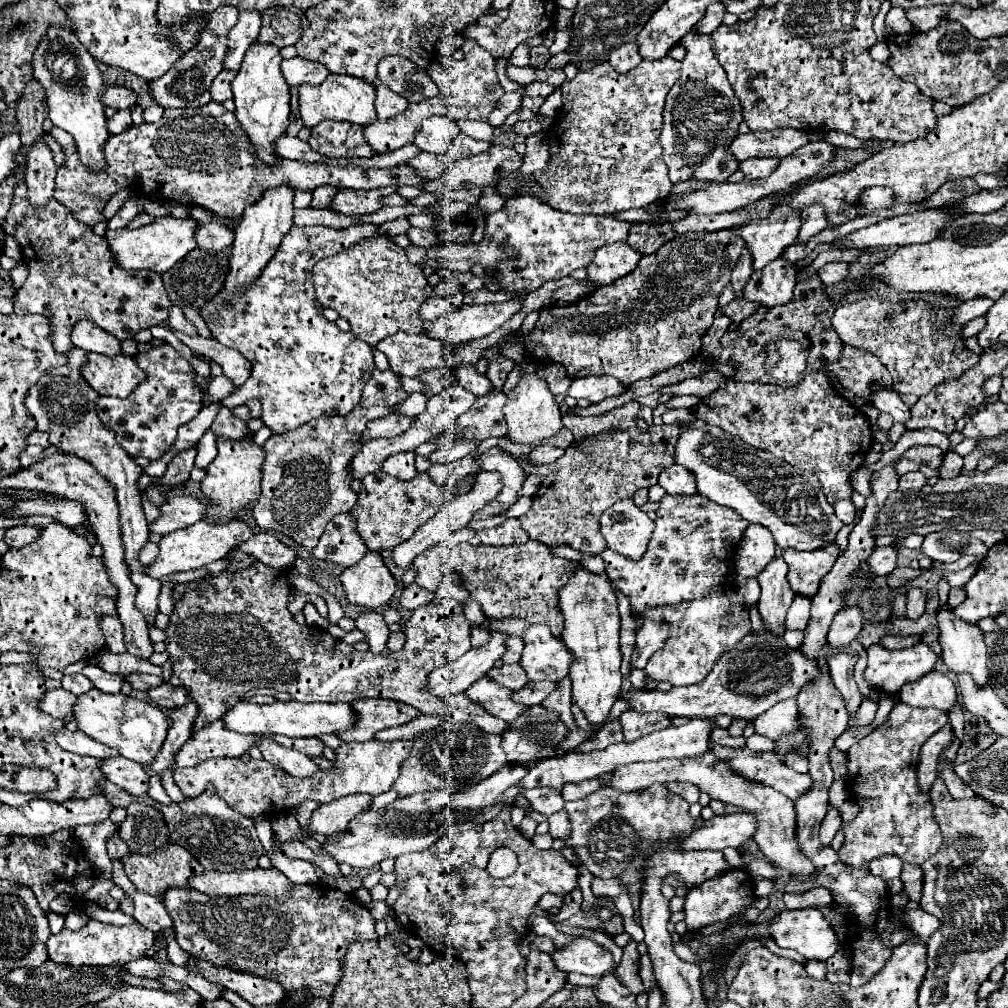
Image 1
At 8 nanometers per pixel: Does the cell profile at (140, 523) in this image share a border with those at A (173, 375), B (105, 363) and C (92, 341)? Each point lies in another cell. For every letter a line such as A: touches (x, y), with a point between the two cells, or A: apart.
A: touches (111, 429)
B: touches (85, 379)
C: touches (80, 348)

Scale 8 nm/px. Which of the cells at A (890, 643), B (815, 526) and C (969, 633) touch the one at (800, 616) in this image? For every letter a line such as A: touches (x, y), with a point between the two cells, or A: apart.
A: apart
B: apart
C: apart

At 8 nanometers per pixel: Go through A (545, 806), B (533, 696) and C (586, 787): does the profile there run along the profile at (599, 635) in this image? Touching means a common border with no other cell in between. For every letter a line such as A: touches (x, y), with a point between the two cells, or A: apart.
A: apart
B: apart
C: apart

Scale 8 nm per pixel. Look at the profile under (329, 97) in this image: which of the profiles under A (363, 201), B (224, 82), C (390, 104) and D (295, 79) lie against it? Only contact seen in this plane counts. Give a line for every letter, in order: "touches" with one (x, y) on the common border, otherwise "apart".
A: apart
B: apart
C: touches (374, 102)
D: touches (315, 85)

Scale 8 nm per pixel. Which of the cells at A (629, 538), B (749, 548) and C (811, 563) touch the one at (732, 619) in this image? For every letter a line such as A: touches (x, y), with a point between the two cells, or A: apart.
A: touches (642, 556)
B: touches (735, 550)
C: apart

